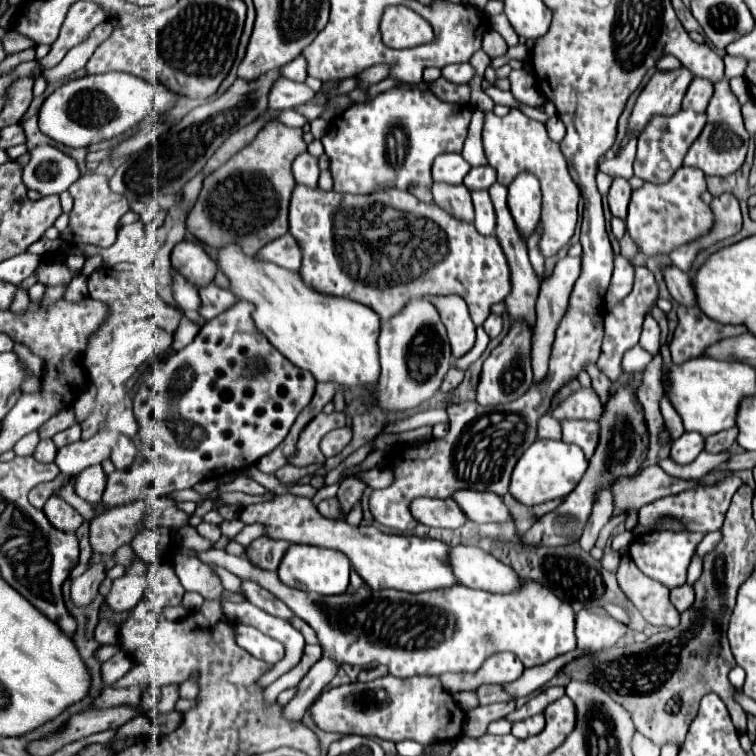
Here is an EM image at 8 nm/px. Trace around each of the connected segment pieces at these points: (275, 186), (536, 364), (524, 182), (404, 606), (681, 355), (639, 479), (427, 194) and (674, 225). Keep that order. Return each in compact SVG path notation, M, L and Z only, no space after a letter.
M266 123L250 145L204 179L198 201L186 219L186 229L210 247L238 243L244 253L256 255L264 245L288 233L288 203L296 185L292 161L304 151L302 129Z
M564 257L556 263L552 275L544 277L542 285L540 285L540 295L538 295L538 301L536 301L536 315L538 315L538 321L536 321L536 327L534 327L534 333L532 333L532 371L534 371L534 377L532 377L532 385L538 385L546 373L548 373L548 361L550 361L550 351L552 351L552 343L554 343L554 333L558 329L558 323L560 319L564 317L566 309L568 309L568 299L570 299L570 293L572 293L572 287L576 283L576 279L580 277L580 269L582 269L582 257Z
M522 173L508 187L508 207L522 239L528 239L540 223L540 183L532 173Z
M178 545L178 553L198 557L202 563L224 567L240 579L256 581L260 587L280 597L280 601L316 631L324 655L300 681L298 695L284 707L284 717L292 721L302 719L304 711L332 681L342 663L360 667L382 663L388 665L390 673L396 677L414 677L476 671L484 659L498 651L516 653L526 667L536 667L576 649L576 615L572 605L558 599L550 589L532 579L522 579L520 587L512 593L488 593L456 583L448 589L416 595L398 589L372 591L362 587L354 593L322 597L320 593L284 585L274 571L254 567L244 555L236 557L214 547L198 553L184 545Z
M678 307L678 325L670 342L670 352L674 363L684 363L688 359L700 357L702 349L708 345L732 337L742 335L744 325L722 325L706 317L698 307Z
M658 465L644 467L638 475L632 477L620 477L612 483L612 501L614 509L620 511L632 511L640 509L656 499L676 495L682 489L690 489L700 485L700 481L684 481L676 479L668 473L664 473Z
M390 89L378 93L366 105L352 105L321 138L324 151L330 159L330 171L334 177L334 189L342 193L376 193L380 189L400 189L408 191L420 201L432 201L432 175L430 167L434 157L442 153L460 153L464 139L468 135L468 125L472 117L472 107L462 103L446 103L438 99L432 91L422 89Z
M682 167L674 173L674 177L664 185L652 185L644 183L640 189L632 193L626 227L636 241L636 245L646 255L664 253L668 255L672 249L694 241L700 235L706 235L712 225L714 217L710 207L700 199L700 195L706 191L706 177L698 167Z

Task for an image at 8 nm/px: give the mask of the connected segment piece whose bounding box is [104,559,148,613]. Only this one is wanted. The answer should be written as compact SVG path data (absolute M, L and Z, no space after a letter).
M136 559L126 569L126 575L116 579L110 593L104 597L110 611L112 613L122 613L122 611L132 609L140 601L146 581L148 581L148 567L142 559Z

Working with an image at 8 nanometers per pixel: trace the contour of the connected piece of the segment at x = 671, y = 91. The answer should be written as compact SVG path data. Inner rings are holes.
M678 67L674 71L656 71L634 105L628 129L634 129L634 135L638 137L640 129L644 129L650 117L676 113L692 79L694 75L686 67Z

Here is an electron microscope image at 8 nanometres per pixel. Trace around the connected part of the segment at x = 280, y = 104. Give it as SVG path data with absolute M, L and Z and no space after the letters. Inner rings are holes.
M276 79L268 93L268 109L294 109L312 101L314 91L304 83L294 83L290 79Z

